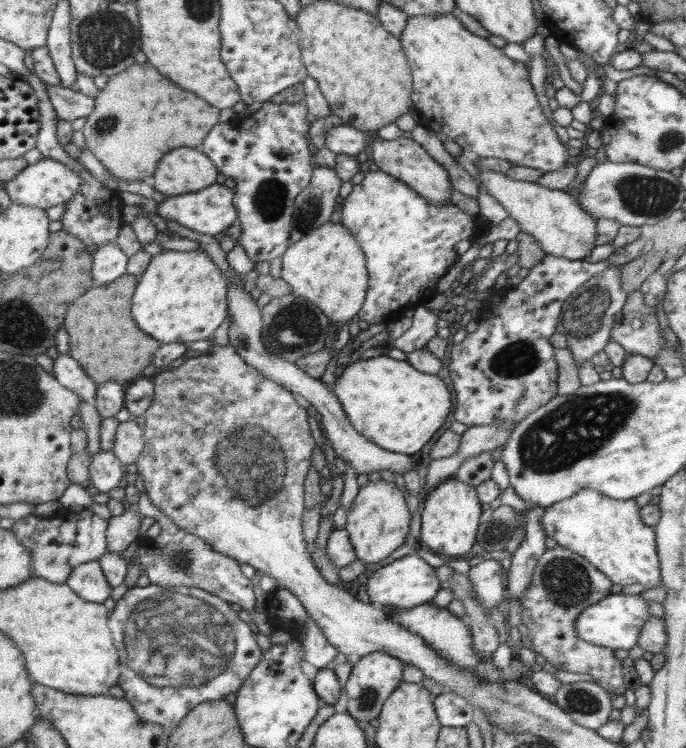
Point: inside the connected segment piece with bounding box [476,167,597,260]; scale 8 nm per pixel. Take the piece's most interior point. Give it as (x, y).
(561, 226)

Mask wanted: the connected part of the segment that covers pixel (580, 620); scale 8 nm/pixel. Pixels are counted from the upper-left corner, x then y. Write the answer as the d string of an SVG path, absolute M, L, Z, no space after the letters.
M611 594L608 598L591 604L588 608L582 609L575 620L577 635L596 646L617 650L634 648L638 644L638 635L644 623L652 617L648 612L648 603L639 595L629 596L624 594Z

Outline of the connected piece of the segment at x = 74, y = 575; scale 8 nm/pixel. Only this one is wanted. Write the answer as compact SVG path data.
M98 561L75 566L65 584L78 597L95 603L103 603L113 590Z

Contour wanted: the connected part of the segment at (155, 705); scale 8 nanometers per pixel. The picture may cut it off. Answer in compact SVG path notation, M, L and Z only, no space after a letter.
M146 586L145 588L132 587L126 594L116 601L116 606L110 612L107 620L109 629L114 640L114 647L118 651L118 661L120 661L120 674L117 685L125 690L125 698L134 709L135 714L145 722L155 722L161 724L164 728L171 730L180 724L180 721L198 704L210 700L224 699L232 692L236 693L242 686L246 677L252 672L252 669L260 663L262 659L262 649L258 646L255 634L250 630L248 621L243 615L239 615L230 607L230 603L195 587L174 586L174 588L160 588L158 586Z

